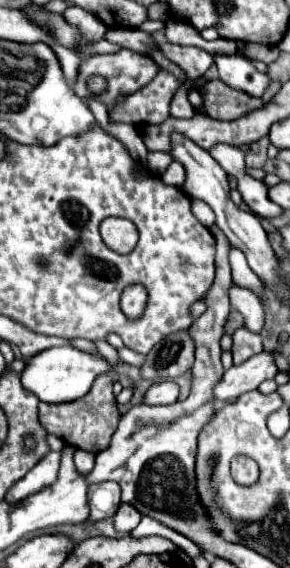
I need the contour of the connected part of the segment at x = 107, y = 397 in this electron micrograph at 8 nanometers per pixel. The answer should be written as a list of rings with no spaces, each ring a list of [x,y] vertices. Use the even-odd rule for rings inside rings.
[[[101,374],[99,382],[95,382],[91,392],[87,392],[87,398],[83,398],[79,402],[69,402],[67,406],[47,406],[41,402],[39,404],[41,426],[47,430],[47,434],[55,434],[57,438],[61,438],[65,444],[69,444],[73,448],[81,448],[81,450],[87,450],[93,454],[97,454],[99,450],[105,450],[109,446],[111,436],[117,430],[117,422],[121,418],[121,412],[117,408],[111,386],[113,386],[113,378],[109,374]],[[77,412],[79,412],[79,426],[77,426]]]

